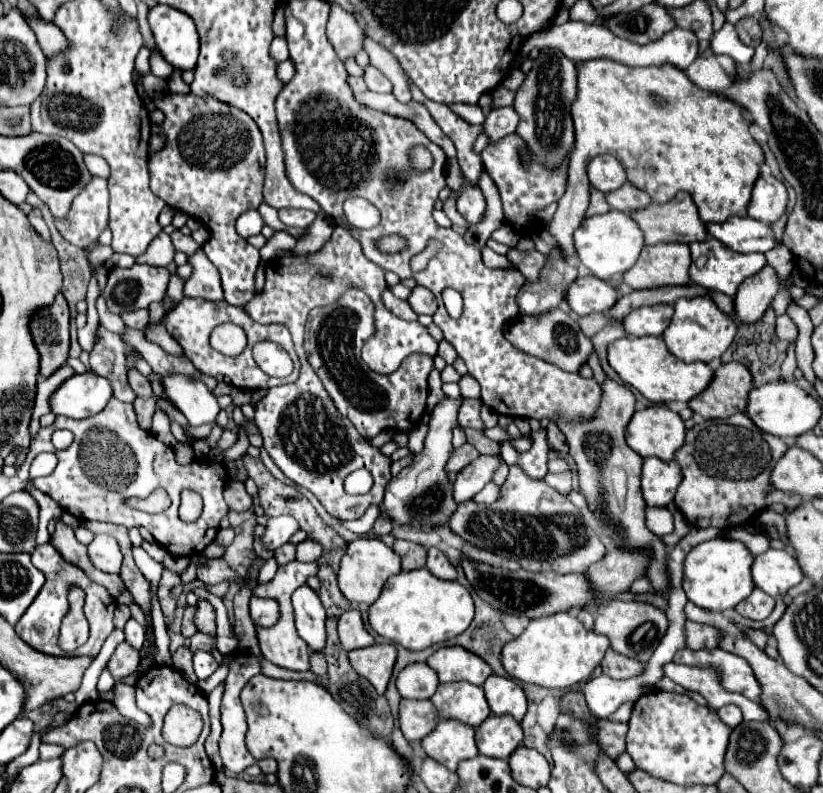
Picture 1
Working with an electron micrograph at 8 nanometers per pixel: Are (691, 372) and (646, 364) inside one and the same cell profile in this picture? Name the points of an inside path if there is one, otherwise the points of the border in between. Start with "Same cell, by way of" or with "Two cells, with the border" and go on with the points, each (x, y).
Same cell, by way of (666, 376)

